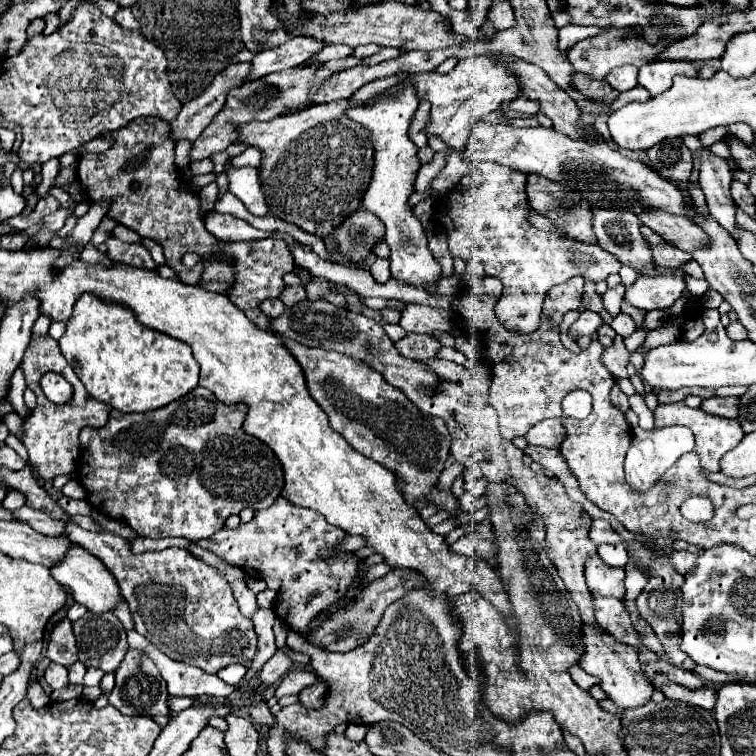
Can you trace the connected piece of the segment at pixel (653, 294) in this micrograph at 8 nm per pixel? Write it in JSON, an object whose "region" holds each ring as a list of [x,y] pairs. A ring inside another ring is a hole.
{"region":[[[683,267],[677,269],[661,269],[659,275],[649,277],[641,275],[637,283],[627,289],[625,299],[639,309],[669,309],[677,299],[681,299],[687,291],[685,283],[687,271]]]}

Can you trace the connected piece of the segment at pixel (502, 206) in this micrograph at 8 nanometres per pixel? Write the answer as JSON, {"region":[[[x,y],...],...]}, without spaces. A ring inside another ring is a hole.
{"region":[[[475,163],[458,186],[441,198],[447,203],[440,208],[451,255],[461,259],[479,257],[485,273],[501,279],[503,290],[495,305],[495,315],[505,329],[517,333],[539,329],[543,299],[553,285],[575,275],[599,283],[621,269],[621,263],[599,245],[559,239],[555,233],[531,227],[527,221],[531,207],[527,203],[525,183],[527,175],[507,165]]]}

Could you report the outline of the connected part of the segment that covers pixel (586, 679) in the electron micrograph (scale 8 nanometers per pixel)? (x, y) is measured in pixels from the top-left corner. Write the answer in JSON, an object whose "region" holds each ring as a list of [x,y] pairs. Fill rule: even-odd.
{"region":[[[579,665],[569,667],[569,669],[567,669],[567,673],[569,673],[569,675],[573,675],[575,683],[577,683],[579,687],[583,687],[583,689],[591,689],[593,685],[597,685],[597,683],[599,683],[599,681],[595,681],[595,677],[593,677],[593,675],[587,675]]]}

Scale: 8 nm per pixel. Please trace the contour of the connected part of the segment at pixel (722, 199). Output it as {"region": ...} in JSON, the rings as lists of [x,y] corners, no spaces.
{"region":[[[707,147],[699,149],[701,165],[699,165],[699,185],[705,193],[709,215],[717,219],[721,227],[729,233],[735,233],[735,201],[731,197],[731,165],[727,159],[711,153]]]}

